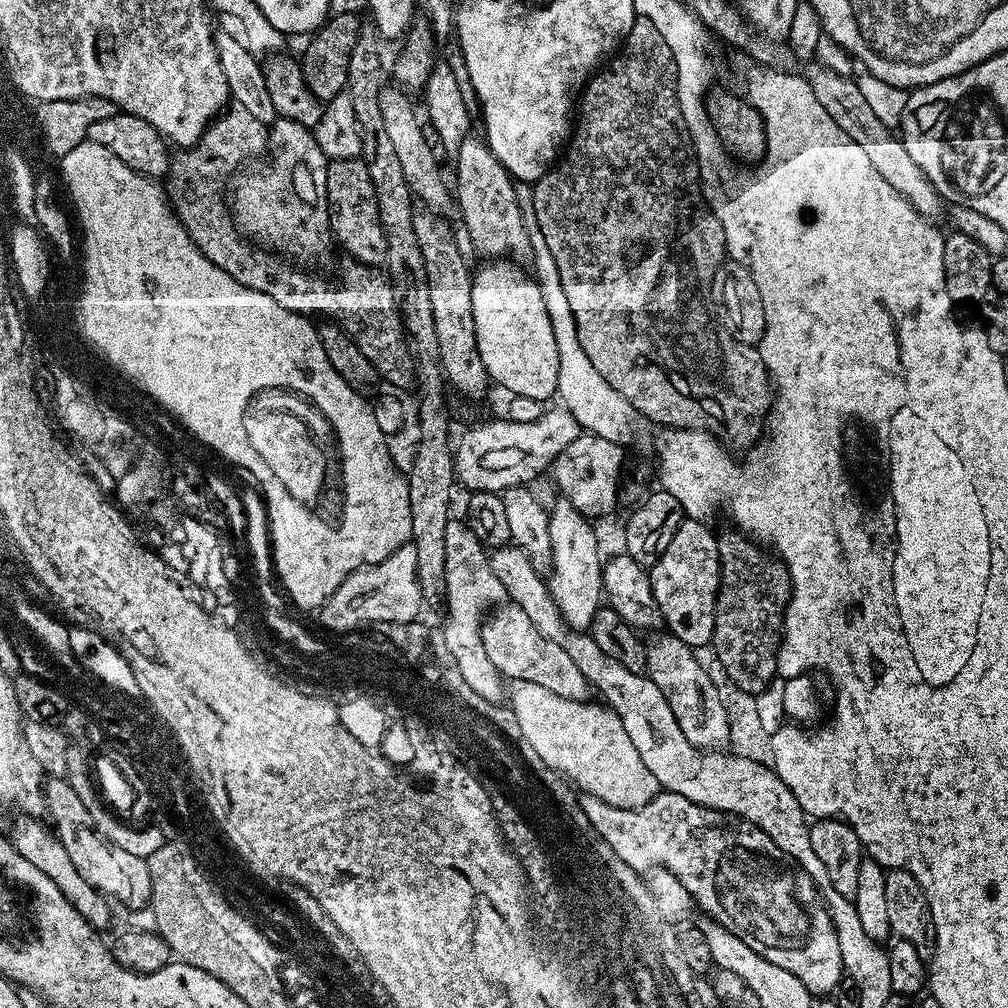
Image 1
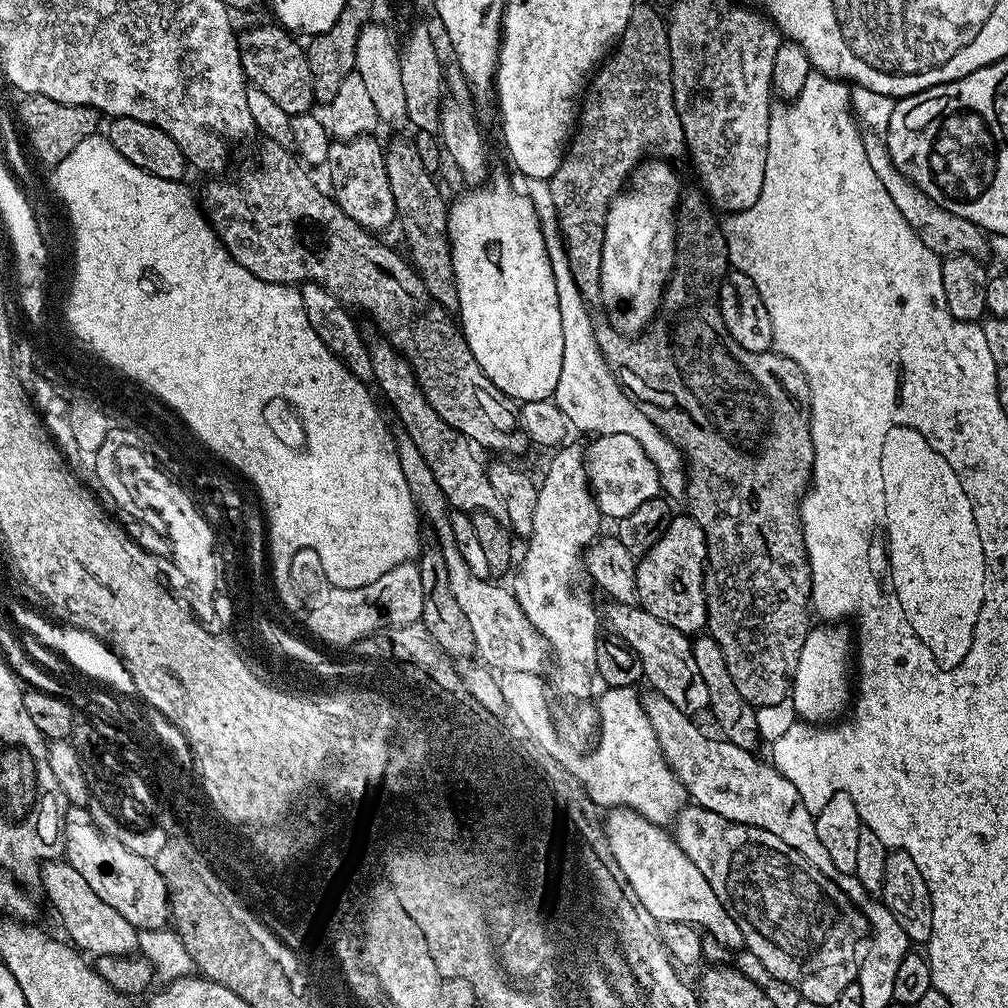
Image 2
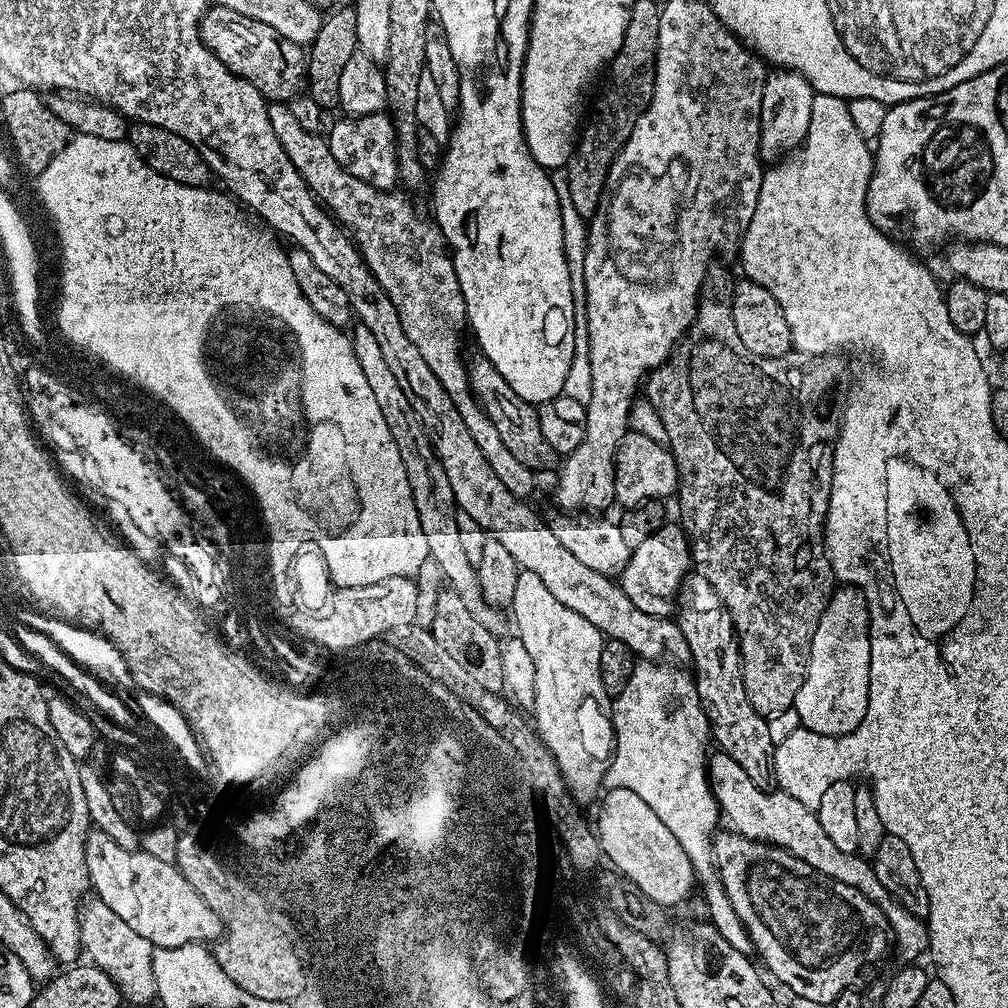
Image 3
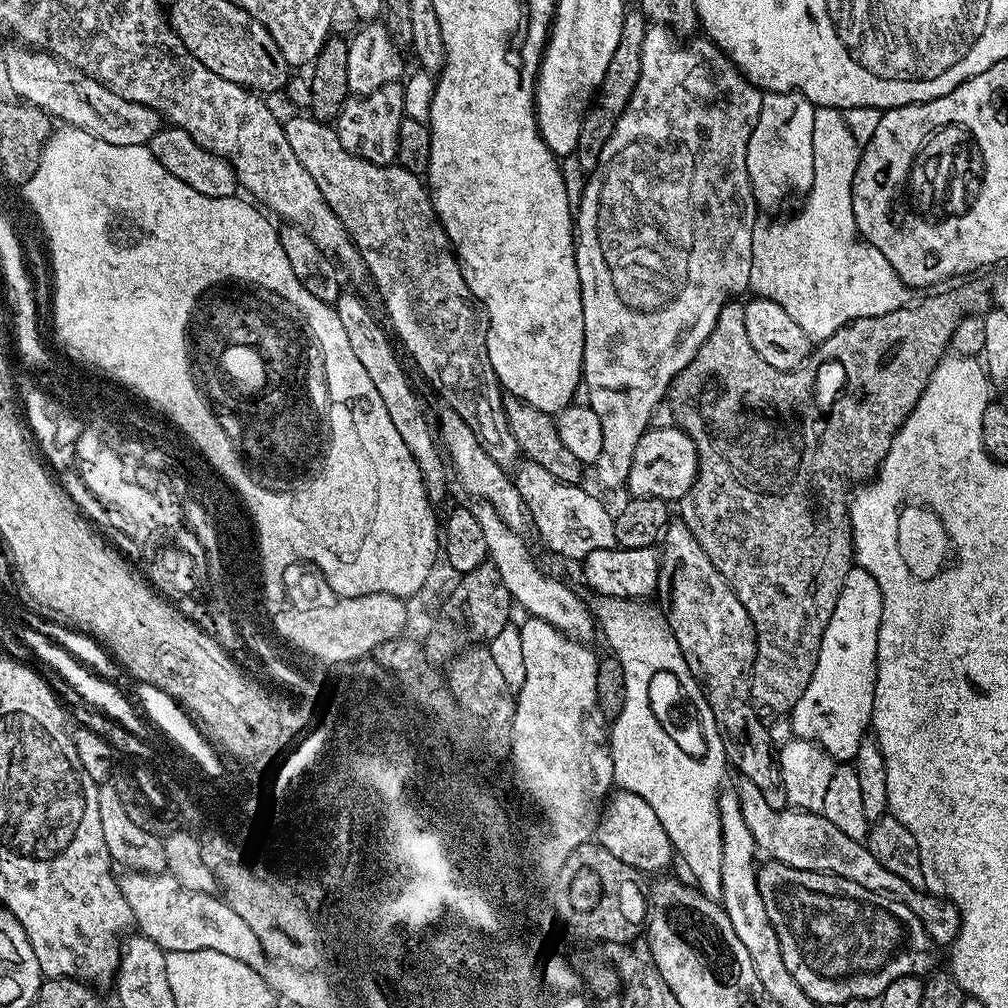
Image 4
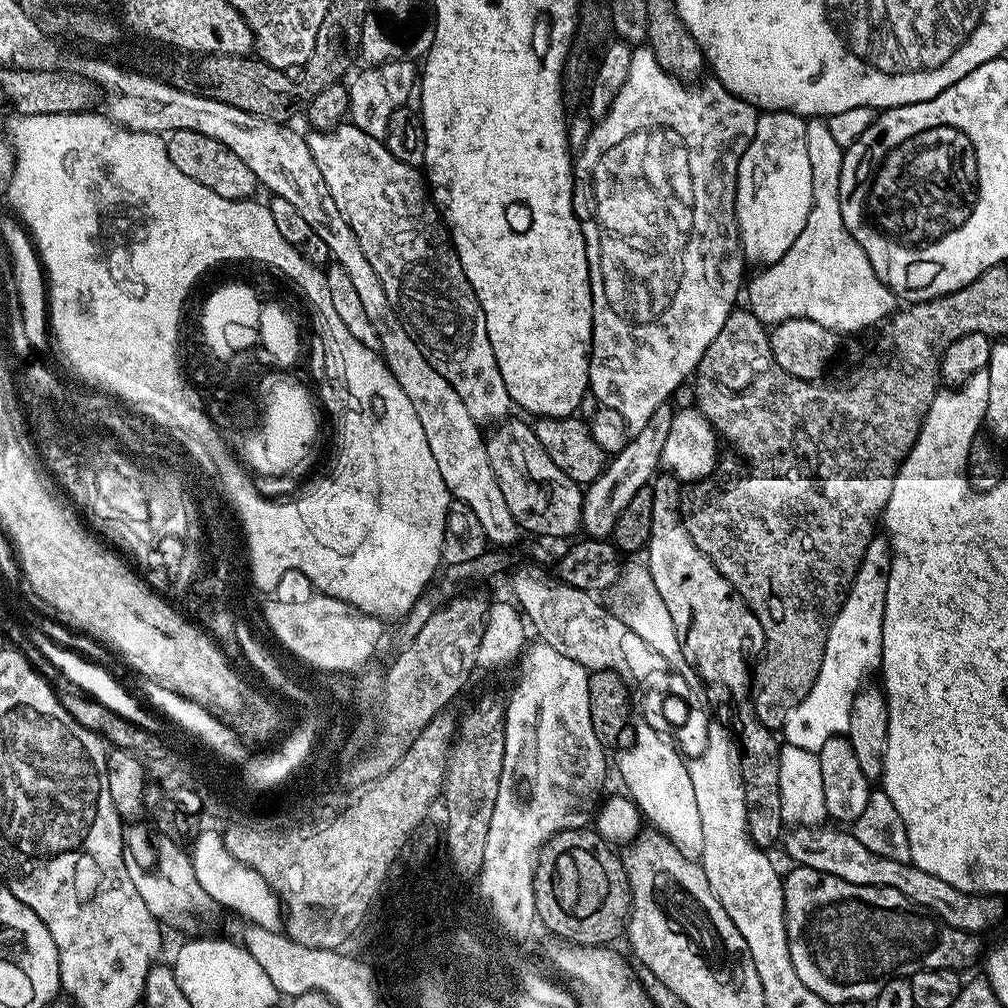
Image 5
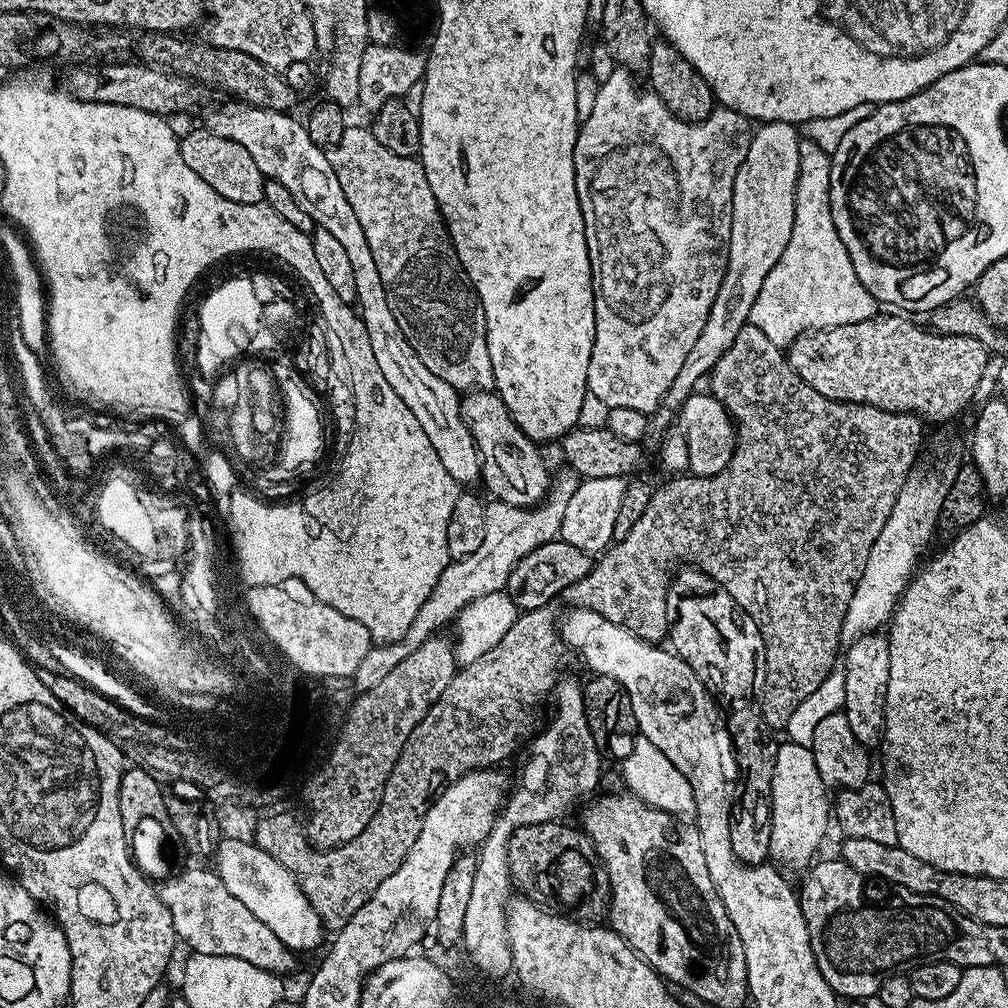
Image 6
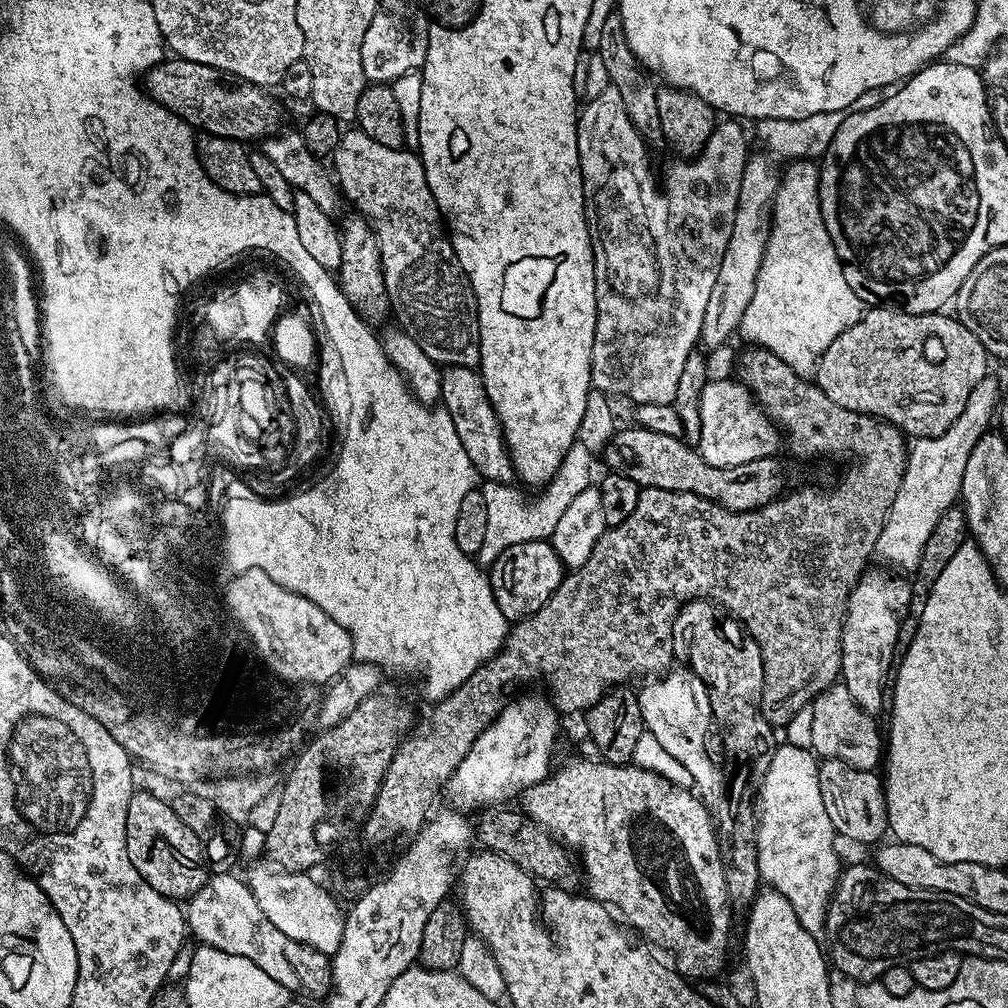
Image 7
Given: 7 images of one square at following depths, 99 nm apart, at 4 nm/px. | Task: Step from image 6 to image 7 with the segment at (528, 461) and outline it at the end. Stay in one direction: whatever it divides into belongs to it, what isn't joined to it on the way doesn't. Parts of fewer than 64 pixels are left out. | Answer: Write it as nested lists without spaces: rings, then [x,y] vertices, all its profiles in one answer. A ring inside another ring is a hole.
[[[466,366],[445,367],[440,373],[440,400],[454,422],[454,430],[458,430],[458,442],[462,442],[462,450],[466,450],[470,462],[474,462],[477,477],[512,484],[517,474],[512,469],[512,459],[504,442],[498,414],[486,394],[479,371]]]

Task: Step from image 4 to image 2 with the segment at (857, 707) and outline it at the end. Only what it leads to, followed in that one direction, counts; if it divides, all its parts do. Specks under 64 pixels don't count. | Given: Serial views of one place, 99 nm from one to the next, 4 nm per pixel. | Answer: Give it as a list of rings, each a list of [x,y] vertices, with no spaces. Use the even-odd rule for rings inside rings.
[[[836,622],[820,627],[824,628],[809,627],[802,654],[798,658],[798,670],[792,679],[790,705],[800,715],[797,717],[801,721],[824,726],[829,722],[839,721],[849,711],[850,701],[854,696],[854,636],[849,629],[848,633],[846,629],[840,628],[844,626]]]

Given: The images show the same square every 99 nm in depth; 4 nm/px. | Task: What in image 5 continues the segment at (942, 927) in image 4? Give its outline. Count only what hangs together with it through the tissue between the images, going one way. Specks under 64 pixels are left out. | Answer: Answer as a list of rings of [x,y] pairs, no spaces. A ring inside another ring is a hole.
[[[796,826],[783,837],[782,845],[788,851],[789,858],[796,860],[792,862],[801,868],[813,868],[851,884],[878,884],[882,888],[893,888],[906,894],[906,898],[913,900],[924,911],[932,913],[937,920],[944,920],[963,932],[983,933],[983,928],[998,923],[1004,916],[1003,899],[987,894],[963,892],[942,882],[942,878],[934,878],[934,874],[926,874],[926,870],[918,870],[911,862],[902,864],[866,850],[866,846],[862,846],[862,842],[858,842],[858,838],[851,831],[841,830],[839,827],[820,827]]]

